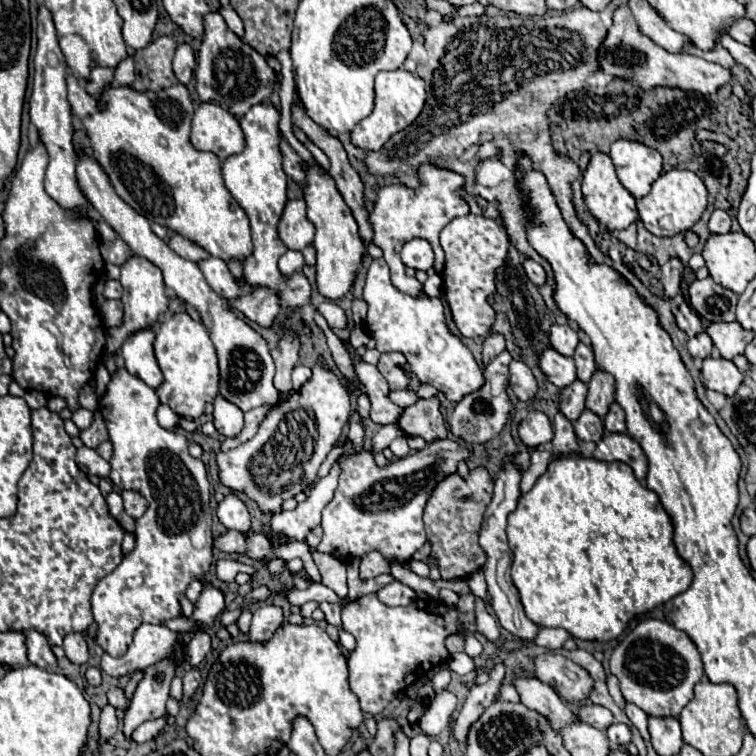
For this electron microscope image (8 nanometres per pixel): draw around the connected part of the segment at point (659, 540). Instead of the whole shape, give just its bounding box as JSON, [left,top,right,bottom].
[508,456,692,642]

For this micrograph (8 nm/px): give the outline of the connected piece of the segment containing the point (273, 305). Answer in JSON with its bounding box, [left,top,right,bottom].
[226,288,280,328]

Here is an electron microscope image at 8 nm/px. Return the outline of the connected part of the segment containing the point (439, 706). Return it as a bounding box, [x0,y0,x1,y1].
[418,692,457,736]

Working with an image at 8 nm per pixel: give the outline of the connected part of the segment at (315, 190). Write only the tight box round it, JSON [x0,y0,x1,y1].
[302,162,366,300]

